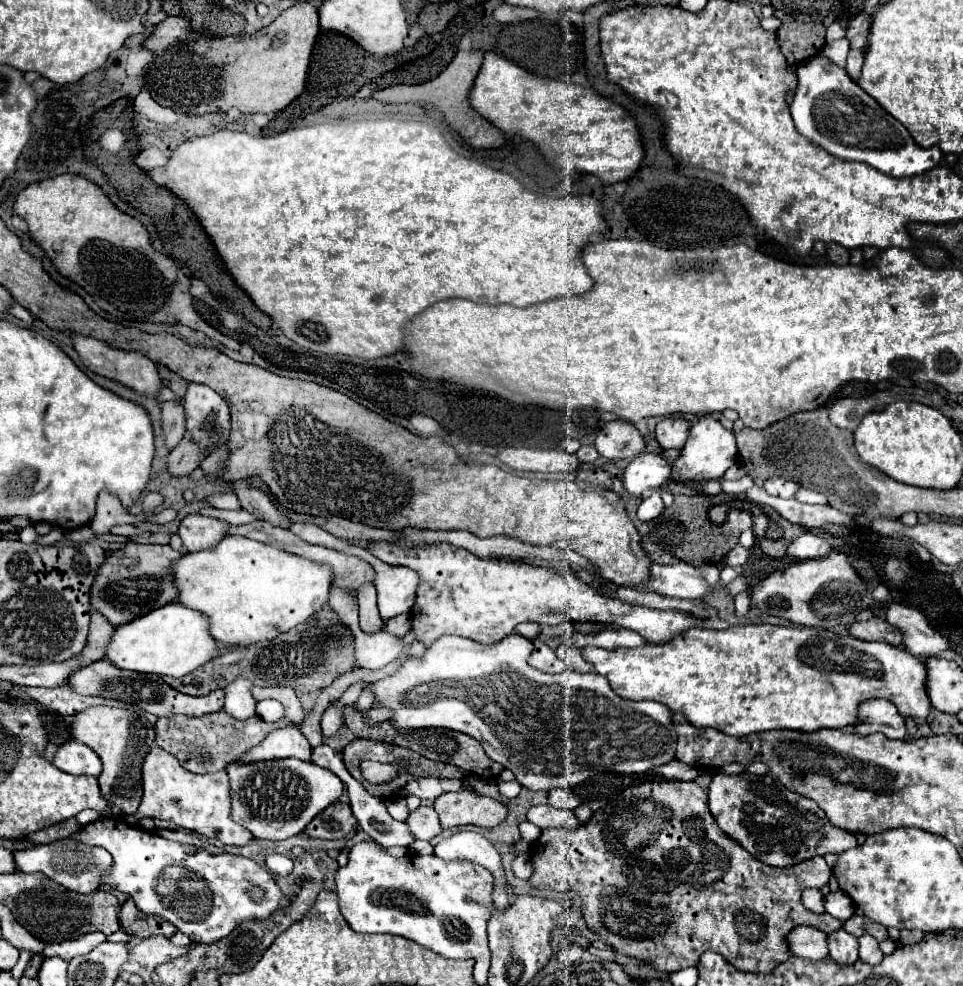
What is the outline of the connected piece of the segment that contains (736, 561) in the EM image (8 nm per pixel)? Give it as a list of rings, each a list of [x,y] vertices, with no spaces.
[[[736,545],[722,563],[728,565],[728,567],[738,567],[738,565],[744,565],[748,559],[750,559],[750,549],[746,549],[742,545]]]

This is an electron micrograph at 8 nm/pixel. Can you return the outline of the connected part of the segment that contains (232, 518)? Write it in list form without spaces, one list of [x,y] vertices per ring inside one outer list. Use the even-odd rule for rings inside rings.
[[[206,507],[201,509],[199,513],[210,517],[216,517],[217,519],[226,521],[228,524],[232,525],[242,525],[259,520],[254,514],[248,513],[245,510],[230,511]]]

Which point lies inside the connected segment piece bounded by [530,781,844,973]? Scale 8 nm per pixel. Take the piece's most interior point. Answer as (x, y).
(618, 861)

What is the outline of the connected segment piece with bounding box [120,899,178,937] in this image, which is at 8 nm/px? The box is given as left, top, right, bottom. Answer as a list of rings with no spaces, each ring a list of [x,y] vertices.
[[[128,899],[120,909],[120,925],[126,933],[138,937],[152,937],[152,935],[172,937],[178,931],[170,921],[164,921],[162,917],[148,917],[146,913],[140,913],[132,899]]]

